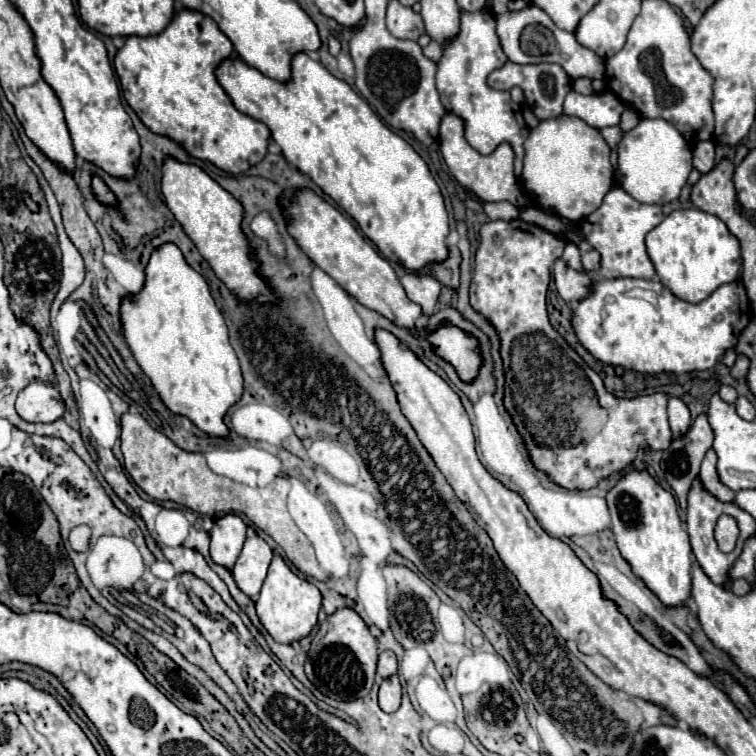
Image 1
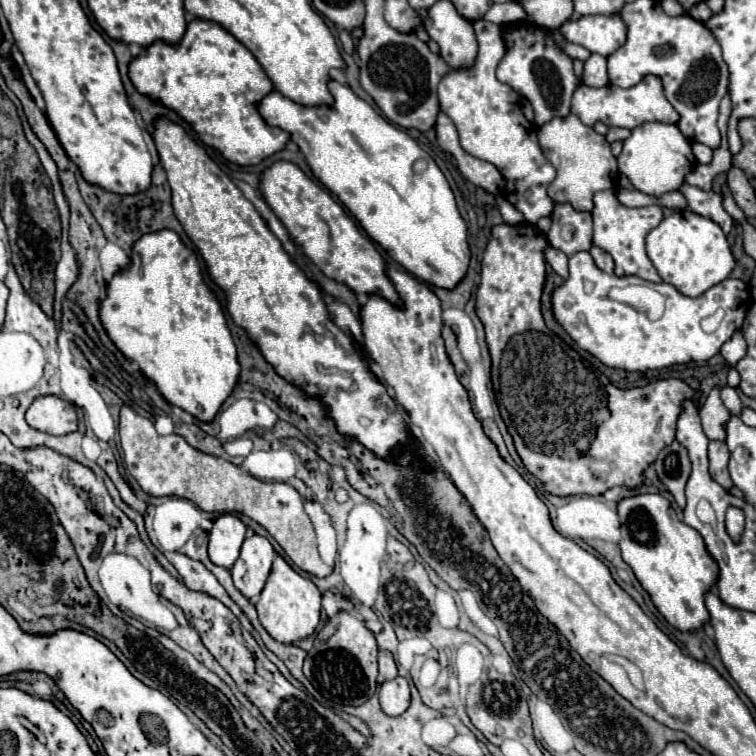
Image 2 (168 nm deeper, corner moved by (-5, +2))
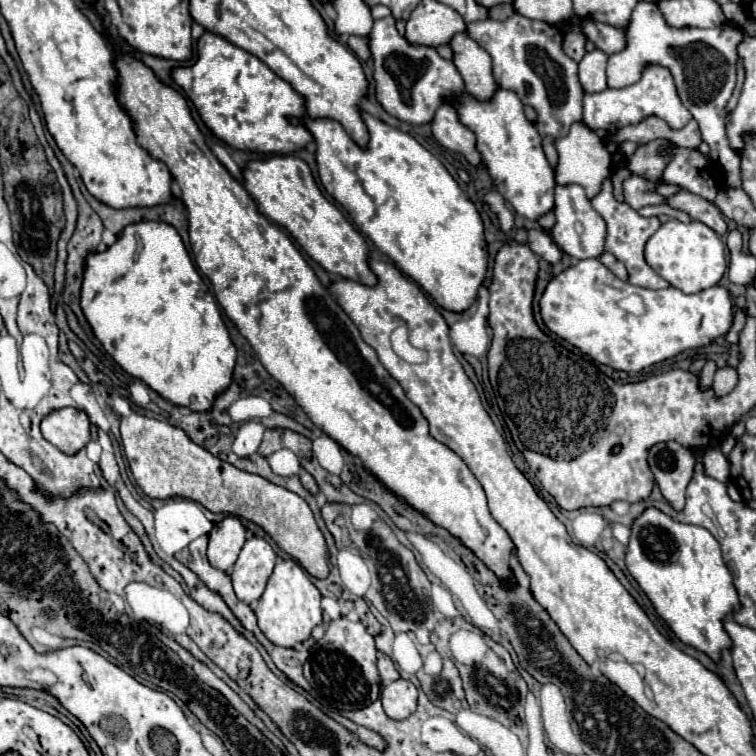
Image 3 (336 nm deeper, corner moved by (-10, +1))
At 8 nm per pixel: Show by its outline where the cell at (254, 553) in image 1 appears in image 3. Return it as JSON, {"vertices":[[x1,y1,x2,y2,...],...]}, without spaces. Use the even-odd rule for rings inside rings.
{"vertices":[[252,537,244,543,238,561,232,567,232,583,240,601,254,603,262,597,268,577,272,575,276,553,262,537]]}

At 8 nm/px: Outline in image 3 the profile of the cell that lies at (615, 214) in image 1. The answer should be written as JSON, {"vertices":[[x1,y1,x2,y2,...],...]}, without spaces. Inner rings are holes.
{"vertices":[[606,181,602,185,602,191,592,199,592,207,602,215,602,219,606,221,608,229,606,229,606,251,612,253,618,261,622,261,628,269,628,281,632,285,638,287,648,287,648,289,664,289,668,287,668,281,664,281,644,259,644,245,646,241,656,233,656,229,660,227,660,219,658,217,640,217,638,211,634,211,628,203,618,203,612,195,612,183]]}

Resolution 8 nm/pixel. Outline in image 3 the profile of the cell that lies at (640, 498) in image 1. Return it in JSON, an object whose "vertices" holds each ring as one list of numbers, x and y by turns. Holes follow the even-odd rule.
{"vertices":[[648,507,632,523,626,567,676,637,718,661,720,651,730,647,730,637,722,621,740,607,740,601,718,541,710,531,698,525,678,523,660,509]]}

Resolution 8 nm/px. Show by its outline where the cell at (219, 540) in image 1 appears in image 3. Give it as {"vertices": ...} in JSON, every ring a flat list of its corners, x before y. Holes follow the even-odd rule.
{"vertices":[[228,515,214,525,208,537,208,561,212,563,212,567,228,571,236,563,240,549,246,541,244,525,240,523,238,517]]}

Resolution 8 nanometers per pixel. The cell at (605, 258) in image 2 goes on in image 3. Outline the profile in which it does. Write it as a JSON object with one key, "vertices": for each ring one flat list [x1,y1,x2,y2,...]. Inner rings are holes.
{"vertices":[[602,253,600,257,598,257,618,279,622,279,622,281,626,281,626,277,628,277,628,273,626,273,626,267,612,255,612,253]]}

